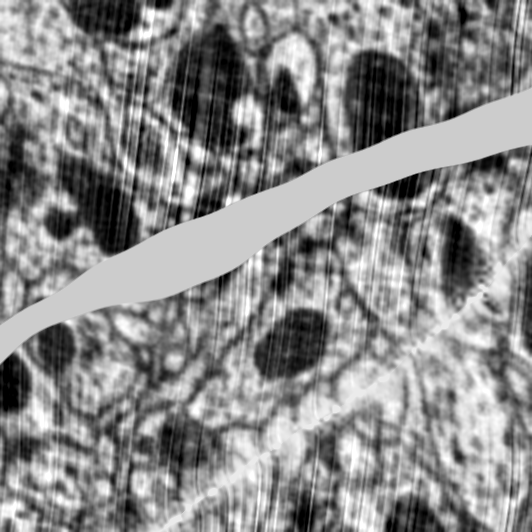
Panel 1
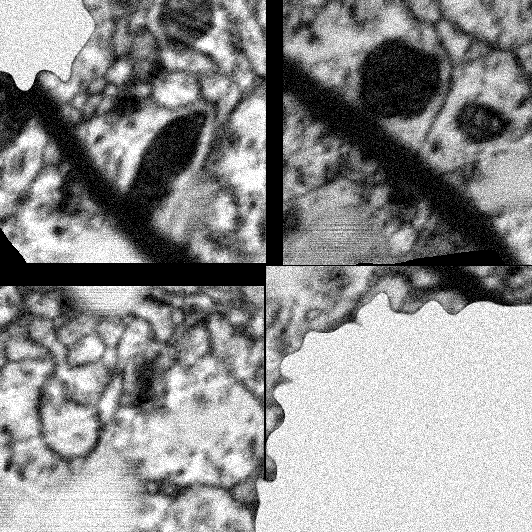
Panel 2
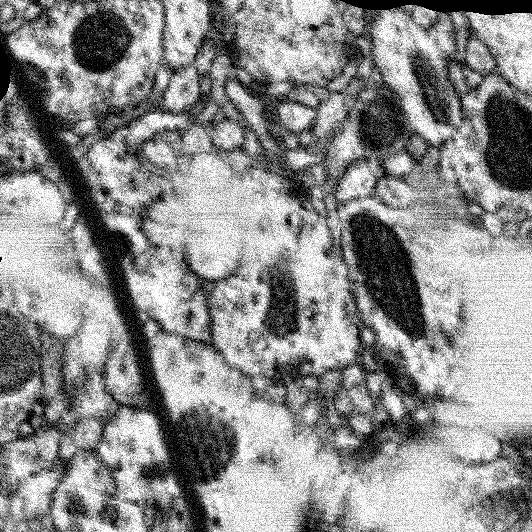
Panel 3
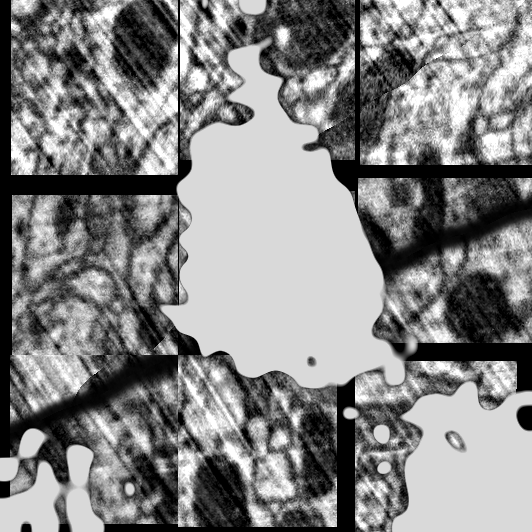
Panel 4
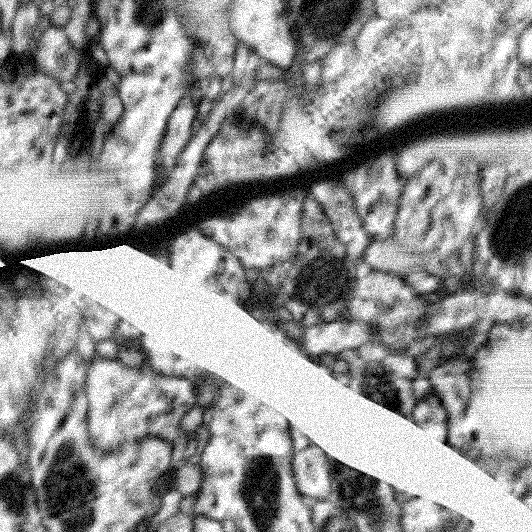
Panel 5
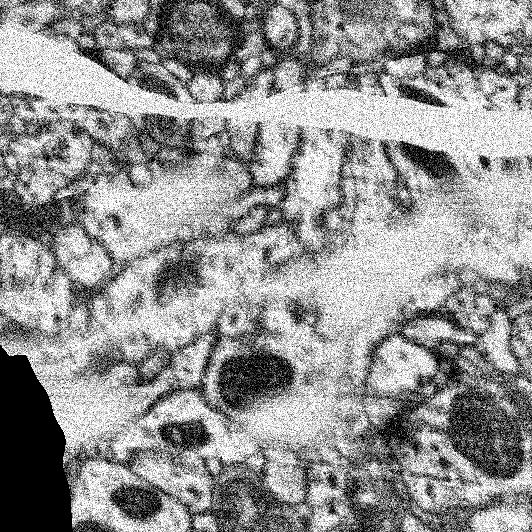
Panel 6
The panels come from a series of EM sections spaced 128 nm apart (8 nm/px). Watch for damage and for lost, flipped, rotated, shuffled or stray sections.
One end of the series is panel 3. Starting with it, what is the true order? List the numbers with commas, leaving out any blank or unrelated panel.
3, 2, 6, 5, 4, 1

